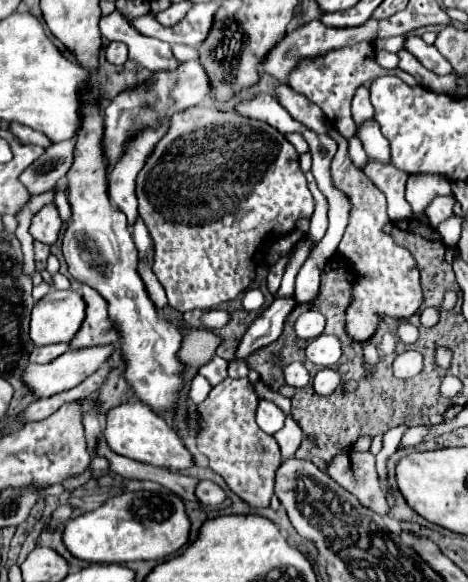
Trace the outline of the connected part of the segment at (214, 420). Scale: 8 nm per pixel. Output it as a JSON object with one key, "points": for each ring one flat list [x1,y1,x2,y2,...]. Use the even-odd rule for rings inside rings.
{"points":[[227,377,225,381,221,381,197,407,197,449,209,459,209,467,225,479,233,493,237,493,251,507,269,507,275,485,275,471,281,463,281,453,277,441,271,435,263,433,255,423,257,405,259,397,247,377]]}

